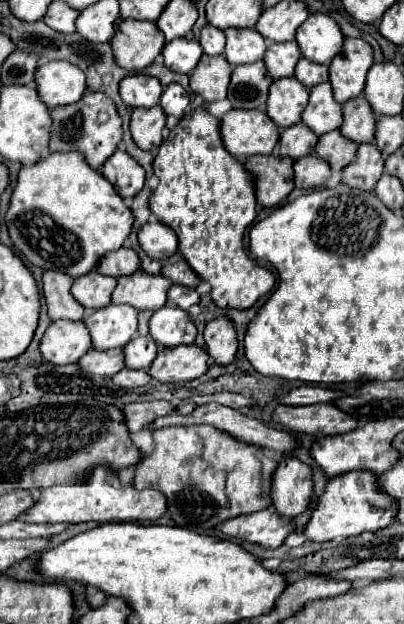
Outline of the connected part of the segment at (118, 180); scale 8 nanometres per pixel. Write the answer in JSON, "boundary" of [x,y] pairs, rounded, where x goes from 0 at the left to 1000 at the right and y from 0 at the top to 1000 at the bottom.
{"boundary":[[[285,242],[255,264],[255,280],[304,319],[334,316],[359,293],[354,268],[309,242]]]}

